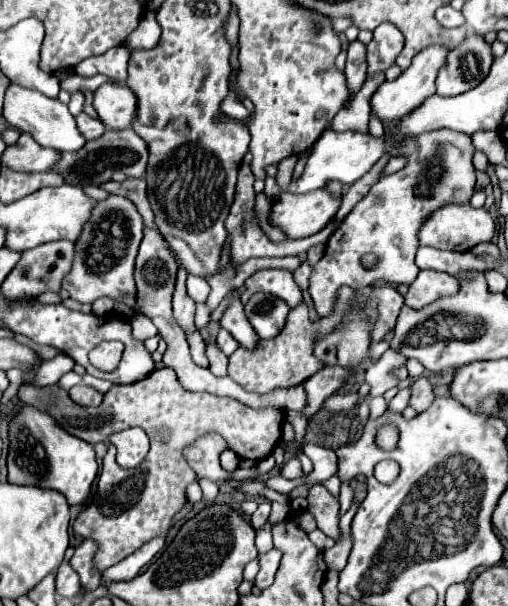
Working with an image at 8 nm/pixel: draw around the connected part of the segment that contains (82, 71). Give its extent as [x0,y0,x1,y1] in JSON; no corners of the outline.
[75,47,129,83]

